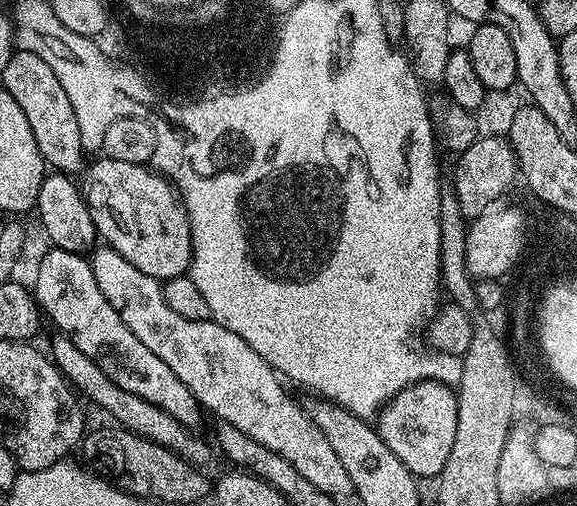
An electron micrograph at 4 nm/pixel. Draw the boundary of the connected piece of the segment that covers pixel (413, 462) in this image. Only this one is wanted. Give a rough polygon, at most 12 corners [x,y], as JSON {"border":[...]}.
{"border":[[401,390],[376,415],[384,444],[437,479],[456,438],[458,394]]}

